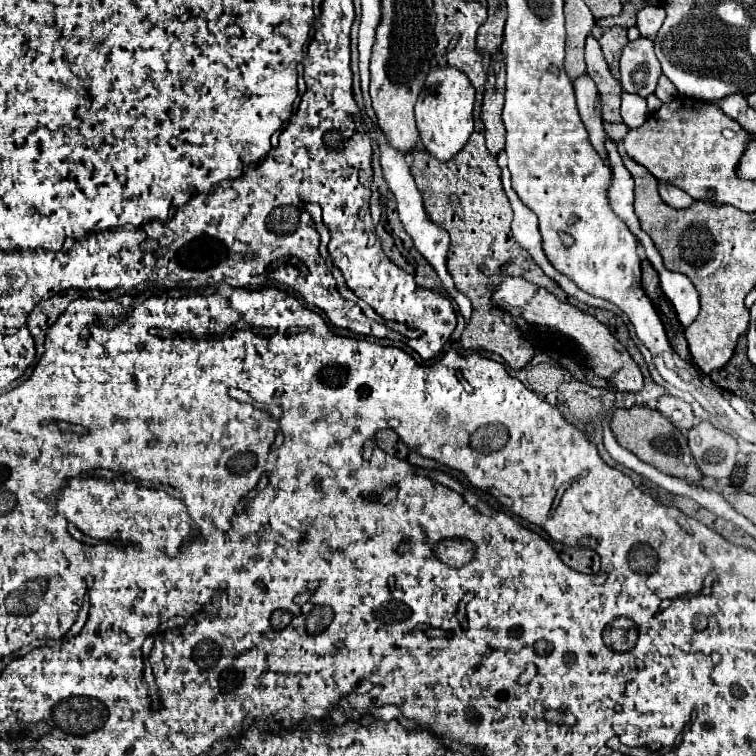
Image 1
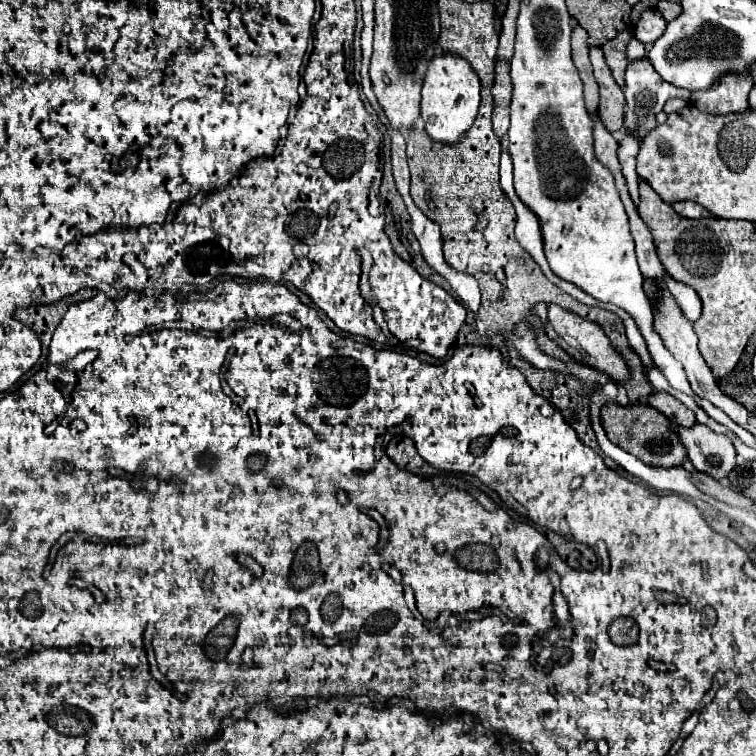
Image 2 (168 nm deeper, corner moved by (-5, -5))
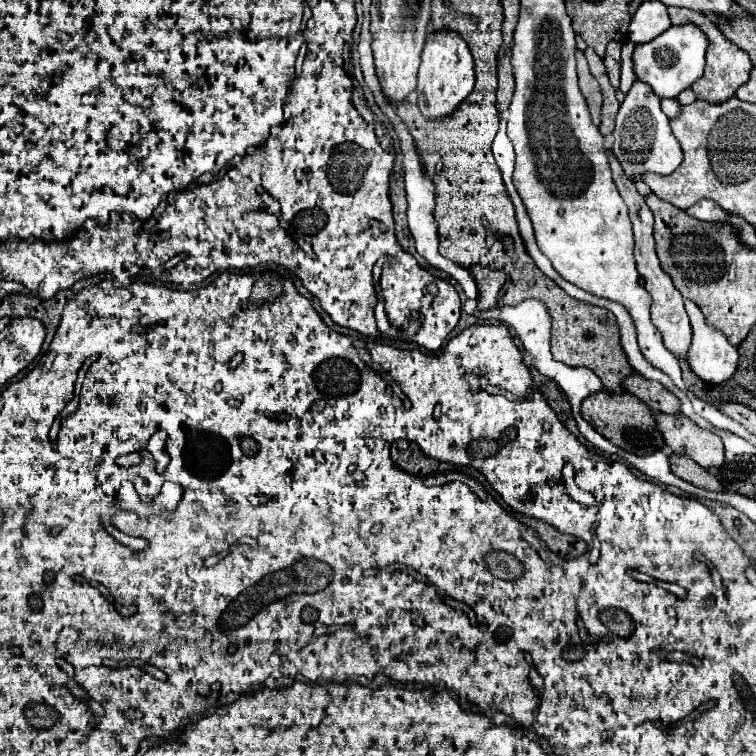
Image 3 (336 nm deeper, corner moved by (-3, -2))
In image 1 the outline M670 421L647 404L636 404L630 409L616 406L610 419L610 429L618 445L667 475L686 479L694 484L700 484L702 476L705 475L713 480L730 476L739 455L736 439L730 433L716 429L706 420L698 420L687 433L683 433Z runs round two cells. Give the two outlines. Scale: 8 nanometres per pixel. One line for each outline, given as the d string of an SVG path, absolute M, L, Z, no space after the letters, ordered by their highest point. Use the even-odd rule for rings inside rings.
M636 404L630 409L616 406L612 419L610 419L610 429L618 445L631 451L641 461L645 461L667 475L686 479L689 483L700 484L703 475L692 458L686 433L681 432L681 429L670 421L660 411L647 404Z
M698 420L686 436L692 458L703 476L713 480L730 476L739 455L736 439L730 433L716 429L710 421Z

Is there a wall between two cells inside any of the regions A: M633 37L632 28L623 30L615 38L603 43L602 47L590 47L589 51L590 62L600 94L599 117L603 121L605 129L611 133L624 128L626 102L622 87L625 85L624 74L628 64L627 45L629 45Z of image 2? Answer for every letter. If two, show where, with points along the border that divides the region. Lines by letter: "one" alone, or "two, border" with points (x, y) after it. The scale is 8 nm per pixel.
A: two, border (602, 47), (602, 54), (611, 75), (621, 87)

